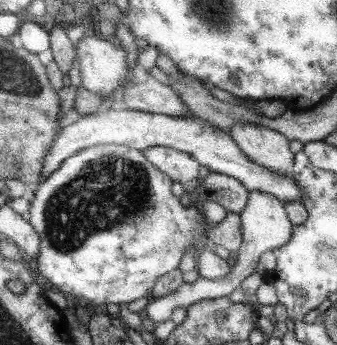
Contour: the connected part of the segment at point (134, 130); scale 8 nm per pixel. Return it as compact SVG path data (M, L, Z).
M116 105L108 109L100 109L93 114L84 114L79 116L79 119L71 122L69 125L61 126L59 132L54 138L54 143L48 148L48 152L44 158L44 168L40 176L40 182L47 178L51 173L55 173L60 165L65 160L90 146L97 145L109 145L116 144L117 146L125 146L135 150L147 150L151 147L161 146L165 148L172 148L173 150L184 152L191 155L200 166L206 166L210 173L217 173L230 176L235 180L238 180L243 188L247 191L258 190L266 192L280 199L282 203L291 201L302 202L302 190L299 185L289 177L289 174L283 176L282 174L275 174L270 170L251 162L241 151L240 148L233 142L233 139L227 134L227 132L219 131L219 129L213 129L209 124L201 121L199 118L192 115L186 115L185 118L180 116L165 116L163 114L149 114L146 112L131 110L123 108L121 105Z

